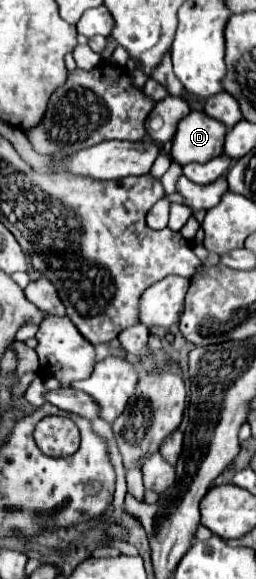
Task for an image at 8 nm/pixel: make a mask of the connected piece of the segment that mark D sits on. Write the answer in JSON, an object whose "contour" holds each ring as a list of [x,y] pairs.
{"contour":[[[192,110],[178,124],[170,156],[180,166],[190,162],[204,164],[224,152],[226,132],[228,128],[222,122],[210,118],[202,110]]]}

